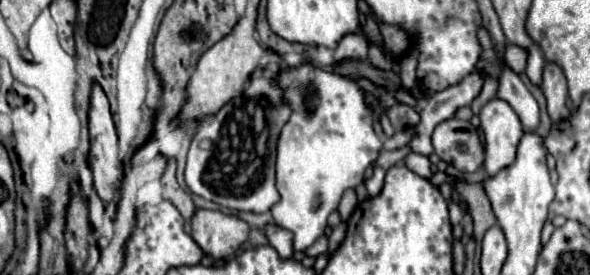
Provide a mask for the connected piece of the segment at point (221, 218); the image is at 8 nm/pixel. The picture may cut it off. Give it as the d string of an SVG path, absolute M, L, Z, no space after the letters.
M198 209L192 217L194 241L214 259L234 255L250 235L250 225L236 215Z

